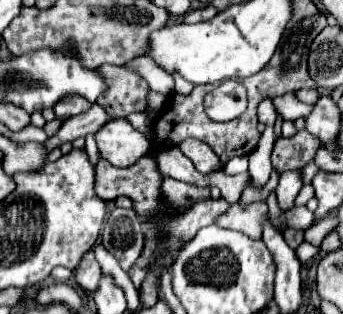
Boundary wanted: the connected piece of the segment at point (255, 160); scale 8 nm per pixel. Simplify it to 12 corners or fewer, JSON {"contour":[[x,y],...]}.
{"contour":[[264,129],[264,139],[248,155],[256,187],[272,173],[270,161],[274,129]]}

